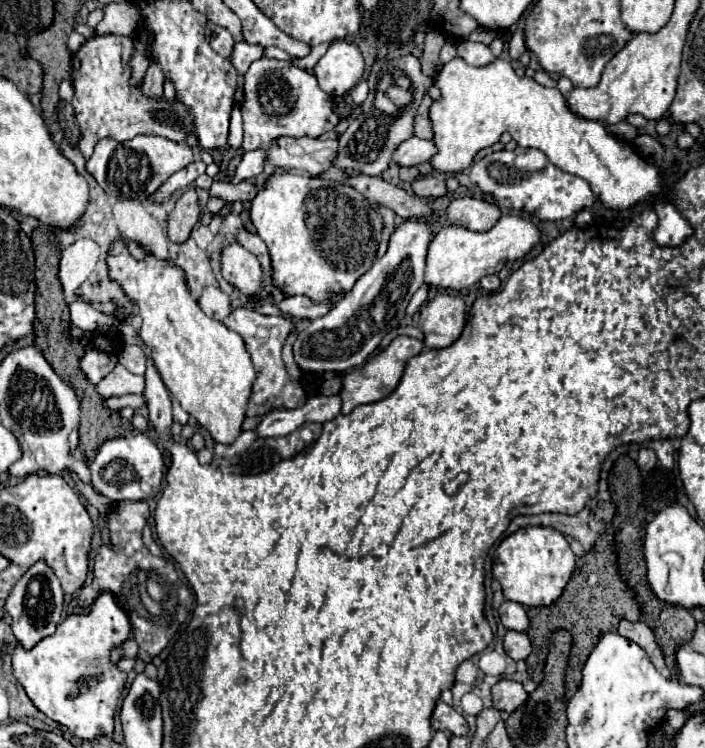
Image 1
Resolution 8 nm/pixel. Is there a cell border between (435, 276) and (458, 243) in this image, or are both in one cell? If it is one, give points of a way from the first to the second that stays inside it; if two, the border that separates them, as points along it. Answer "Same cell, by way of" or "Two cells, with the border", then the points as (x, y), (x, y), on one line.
Same cell, by way of (445, 262)

